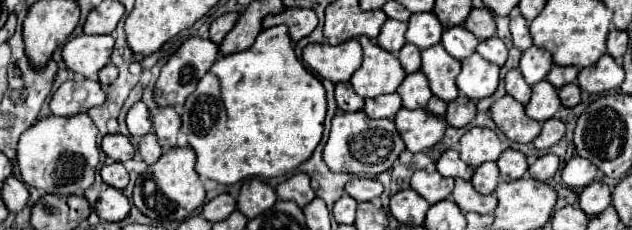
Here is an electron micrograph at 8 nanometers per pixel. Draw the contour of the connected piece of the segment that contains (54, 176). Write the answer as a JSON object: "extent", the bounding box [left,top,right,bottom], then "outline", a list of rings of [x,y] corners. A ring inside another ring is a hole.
{"extent":[18,112,98,194],"outline":[[[86,112],[70,118],[40,118],[20,136],[18,166],[22,180],[32,188],[54,194],[82,194],[94,182],[94,170],[98,166],[96,126]]]}

